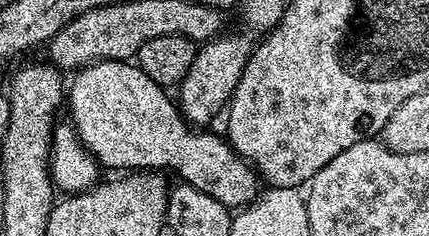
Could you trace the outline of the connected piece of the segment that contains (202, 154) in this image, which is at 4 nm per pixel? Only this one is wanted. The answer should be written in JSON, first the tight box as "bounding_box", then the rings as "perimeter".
{"bounding_box":[66,60,262,211],"perimeter":[[[131,60],[126,61],[95,61],[93,65],[85,65],[83,69],[75,74],[76,77],[71,78],[70,88],[66,93],[66,109],[72,112],[70,118],[71,124],[74,126],[77,136],[80,137],[81,143],[88,149],[88,151],[95,157],[96,164],[108,169],[120,169],[116,171],[169,171],[173,169],[174,172],[180,173],[179,180],[185,185],[192,185],[198,191],[205,192],[206,195],[213,196],[218,202],[224,204],[227,209],[231,211],[239,210],[241,207],[250,206],[261,192],[262,181],[255,169],[249,165],[248,160],[240,156],[239,153],[233,149],[232,145],[220,134],[208,133],[212,131],[201,131],[199,128],[188,124],[184,119],[183,113],[180,112],[177,102],[168,98],[169,90],[163,85],[154,83],[154,79],[150,79],[150,75],[146,75],[140,66],[133,63]]]}

